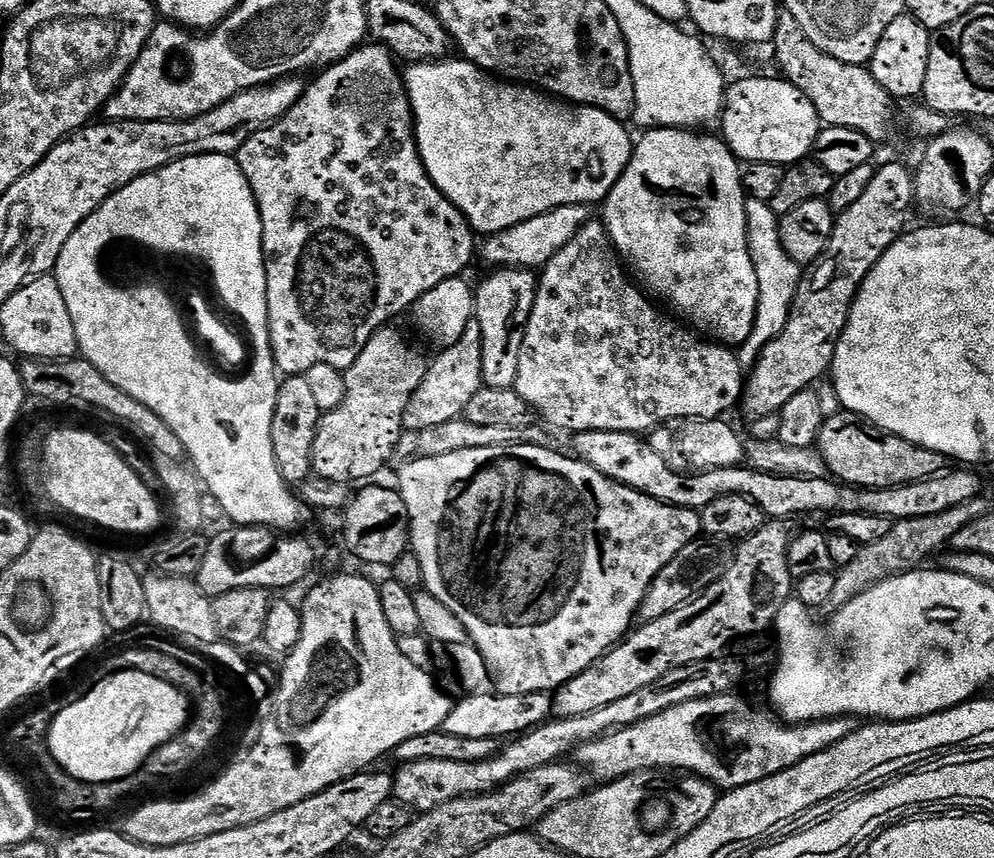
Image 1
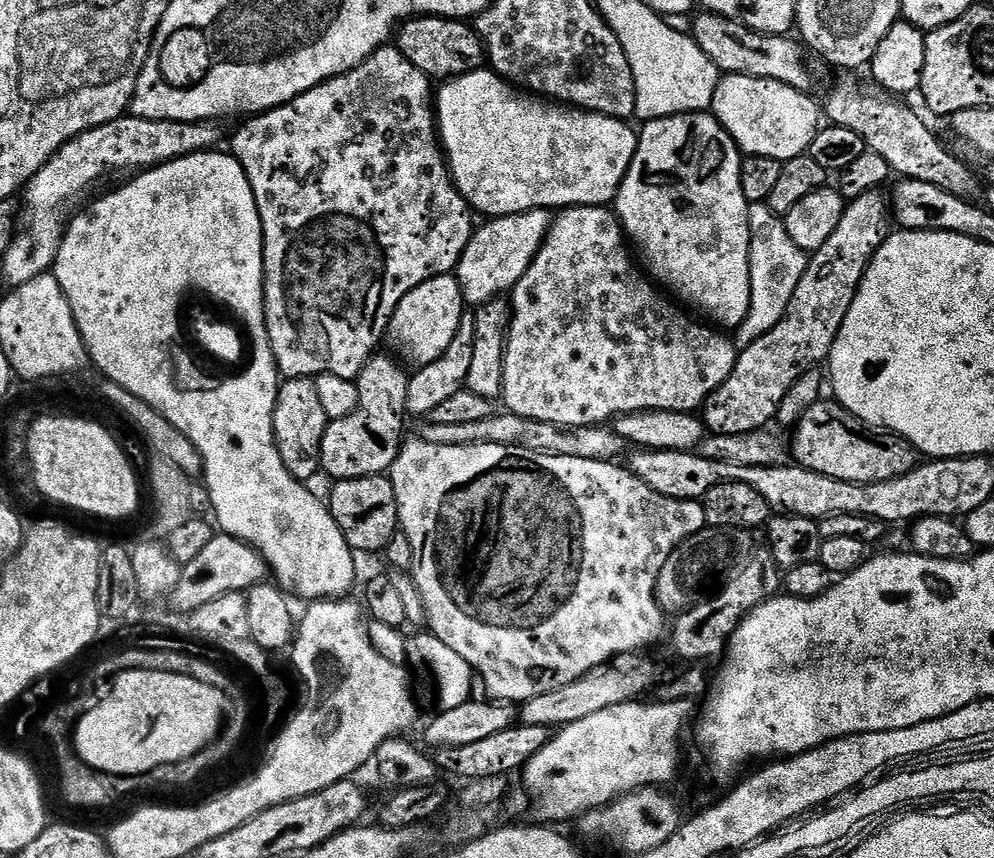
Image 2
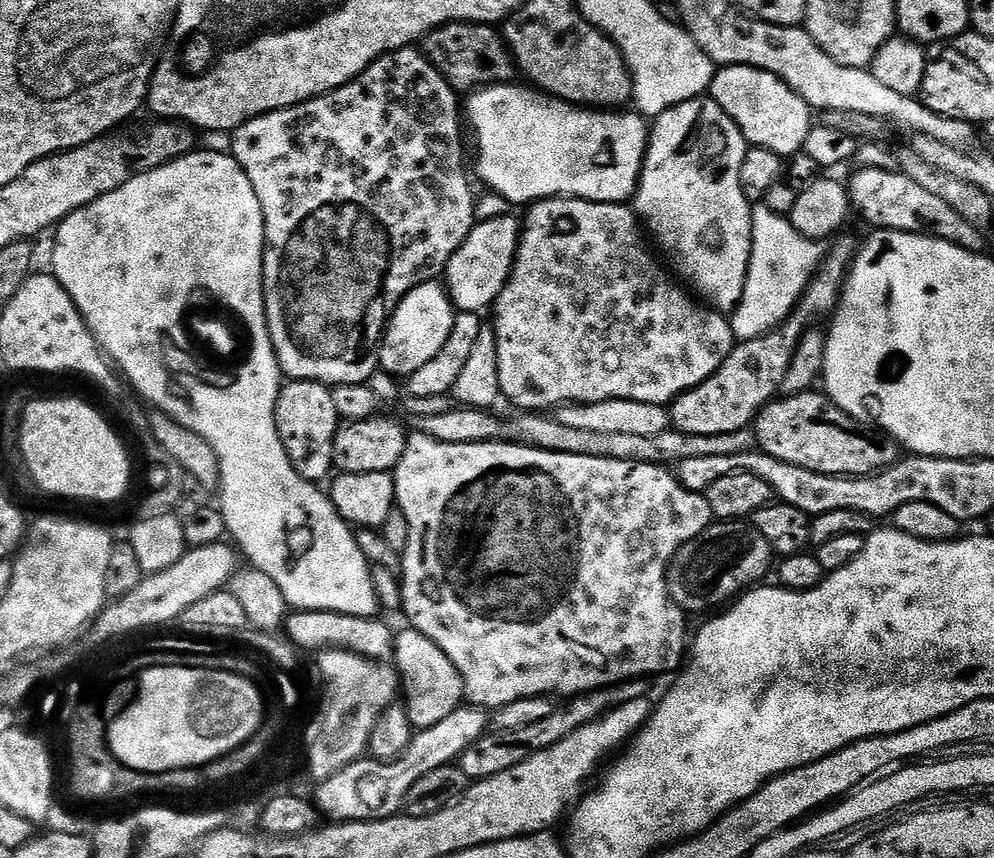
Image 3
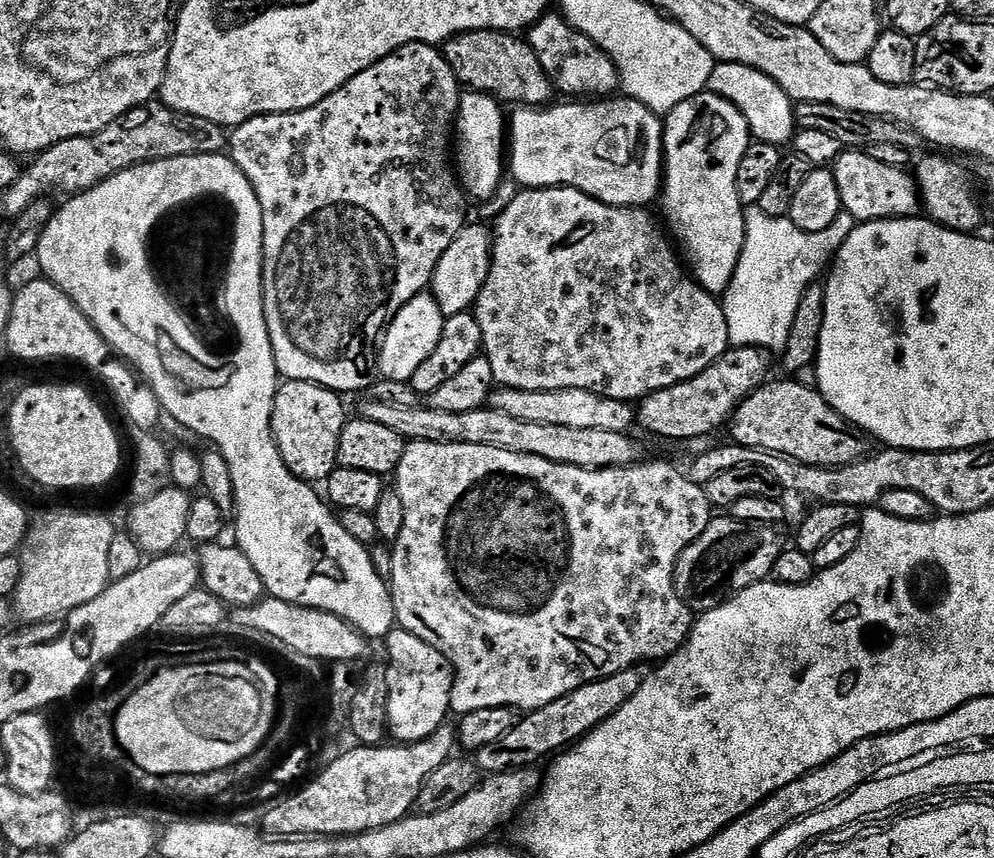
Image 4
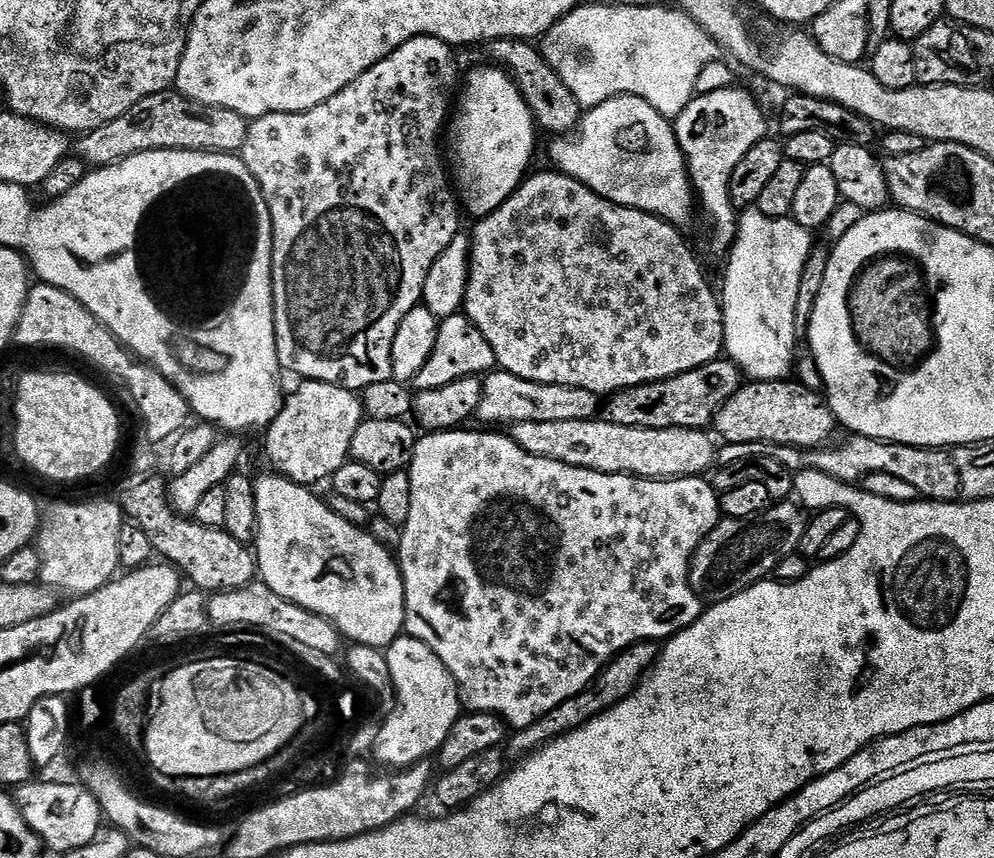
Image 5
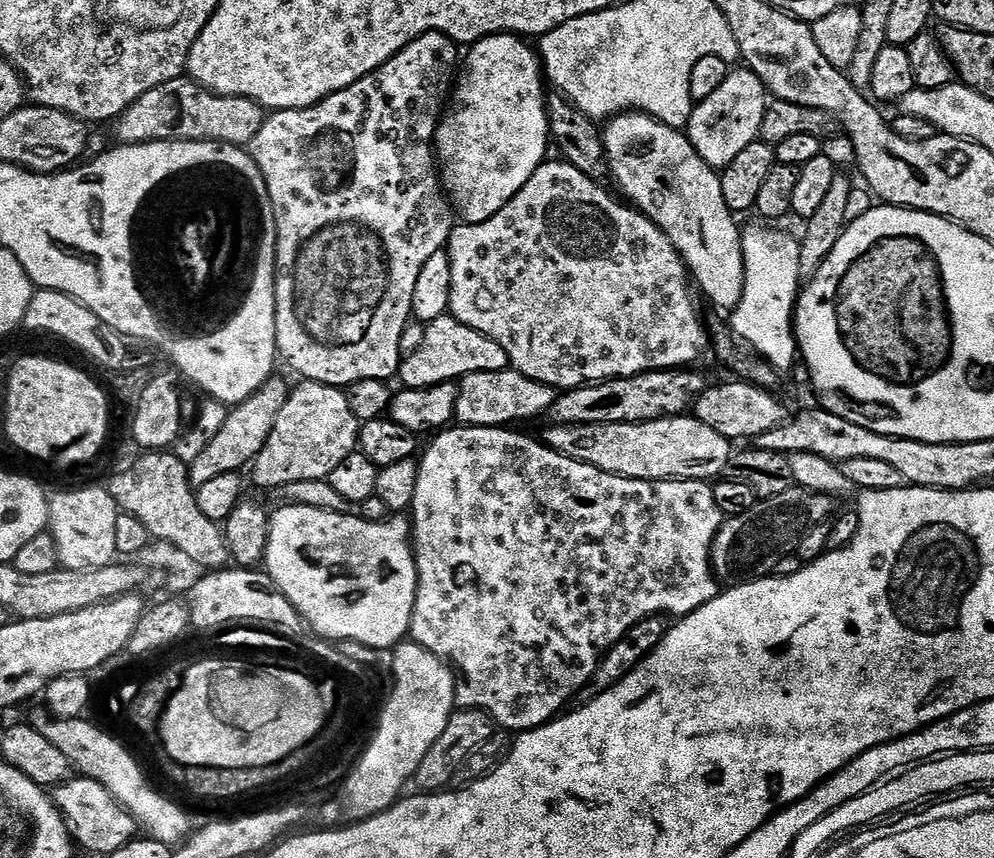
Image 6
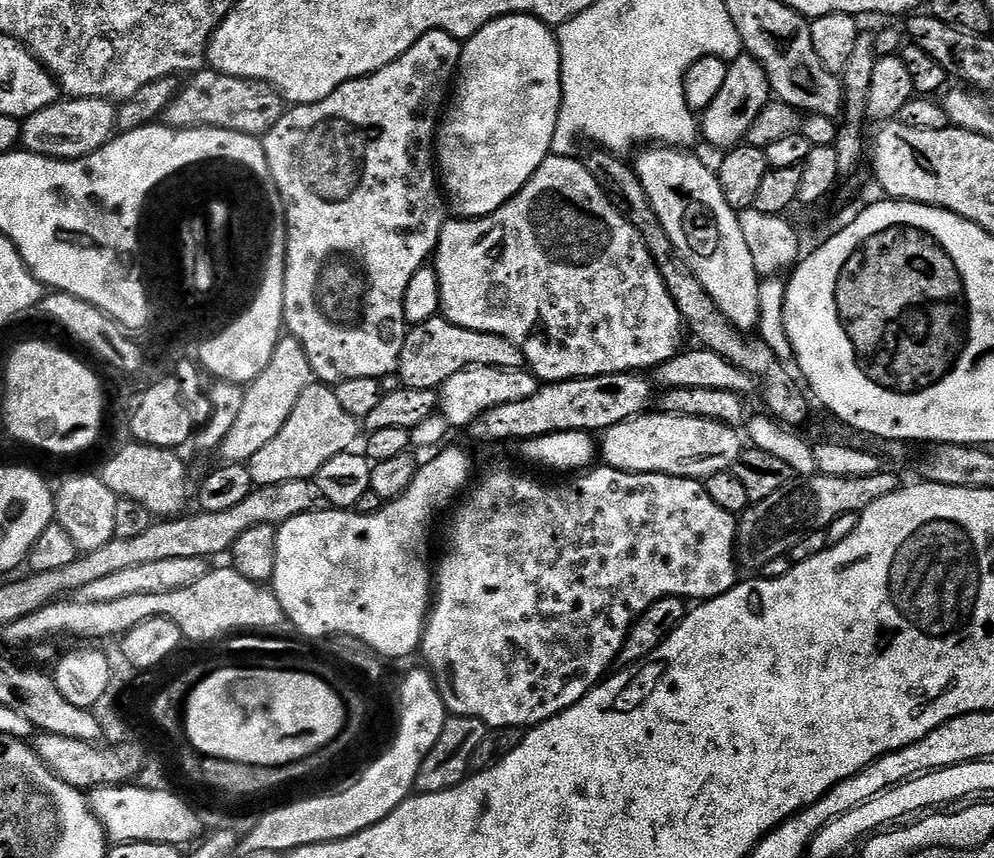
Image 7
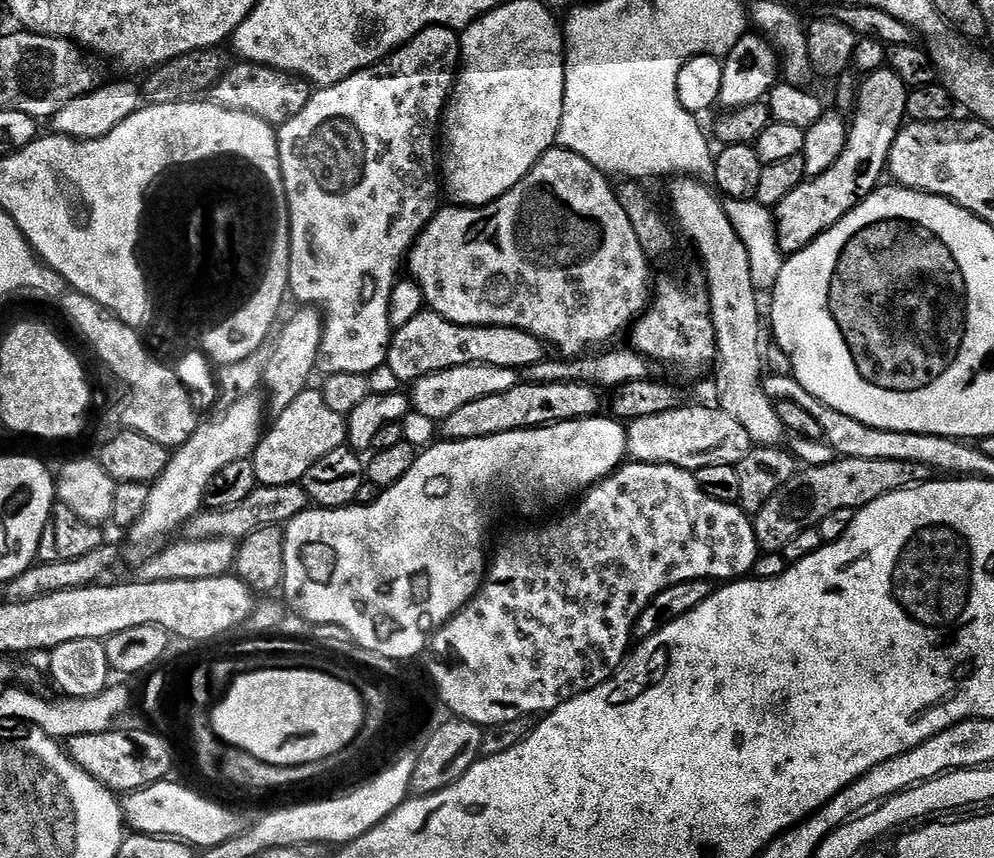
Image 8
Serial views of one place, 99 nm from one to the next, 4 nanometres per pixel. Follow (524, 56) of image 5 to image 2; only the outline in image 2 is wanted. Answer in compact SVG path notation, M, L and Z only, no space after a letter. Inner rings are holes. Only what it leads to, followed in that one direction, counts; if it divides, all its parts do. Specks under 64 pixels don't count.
M419 14L403 21L399 25L398 31L394 36L395 47L400 49L400 53L418 70L422 70L436 82L447 82L453 76L464 76L467 72L479 72L485 67L486 53L484 51L484 41L476 35L475 27L459 20L449 20L447 16L421 16Z

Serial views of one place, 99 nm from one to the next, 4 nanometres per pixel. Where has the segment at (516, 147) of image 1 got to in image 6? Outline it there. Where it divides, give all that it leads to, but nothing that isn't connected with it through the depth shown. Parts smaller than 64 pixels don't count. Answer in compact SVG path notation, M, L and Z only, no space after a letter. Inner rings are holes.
M625 110L611 117L603 125L602 135L611 179L616 179L617 186L633 200L629 201L668 235L695 287L700 287L718 307L735 308L744 289L744 256L740 249L742 228L732 221L735 220L734 214L726 206L726 198L722 198L720 172L700 157L681 129L666 126L661 120L642 112Z

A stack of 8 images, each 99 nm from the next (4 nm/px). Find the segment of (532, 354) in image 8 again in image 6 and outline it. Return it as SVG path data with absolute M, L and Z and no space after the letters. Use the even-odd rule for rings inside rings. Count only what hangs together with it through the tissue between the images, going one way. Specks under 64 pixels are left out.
M445 314L427 321L421 345L401 359L398 380L406 388L429 388L459 382L475 372L503 372L508 367L506 350L494 338Z

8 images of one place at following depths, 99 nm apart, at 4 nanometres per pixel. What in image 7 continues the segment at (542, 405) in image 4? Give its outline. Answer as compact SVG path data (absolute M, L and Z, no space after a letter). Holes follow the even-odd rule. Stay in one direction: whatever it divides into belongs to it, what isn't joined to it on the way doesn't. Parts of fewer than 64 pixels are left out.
M467 368L440 385L438 412L446 418L453 429L464 430L479 416L486 414L486 410L494 410L494 406L502 406L506 402L522 402L522 398L530 398L530 394L534 394L537 387L536 377L524 368Z

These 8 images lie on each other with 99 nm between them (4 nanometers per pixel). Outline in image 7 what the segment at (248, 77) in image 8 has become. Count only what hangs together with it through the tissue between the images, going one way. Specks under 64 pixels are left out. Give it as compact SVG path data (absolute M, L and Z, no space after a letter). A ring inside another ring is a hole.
M201 70L183 81L180 91L166 106L162 120L170 128L221 128L263 138L283 118L285 111L284 97L261 80Z

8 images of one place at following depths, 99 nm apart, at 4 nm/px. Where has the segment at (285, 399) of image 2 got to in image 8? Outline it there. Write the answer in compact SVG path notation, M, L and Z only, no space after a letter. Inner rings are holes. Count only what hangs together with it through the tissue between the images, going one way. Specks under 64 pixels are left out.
M320 390L298 394L298 398L294 398L294 402L290 402L290 406L286 406L286 410L282 410L275 419L272 429L270 424L250 457L257 485L286 486L301 483L306 470L310 470L318 458L326 458L330 450L345 447L348 438L345 417L334 414L334 410L326 406L326 398Z

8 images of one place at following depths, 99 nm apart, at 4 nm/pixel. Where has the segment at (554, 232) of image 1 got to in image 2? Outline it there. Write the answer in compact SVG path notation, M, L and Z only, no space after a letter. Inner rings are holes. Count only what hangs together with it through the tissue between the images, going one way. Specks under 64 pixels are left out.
M545 209L519 212L513 216L498 216L484 222L473 231L470 242L456 264L455 277L461 286L461 293L469 305L479 306L511 293L516 283L532 265L532 259L544 245L553 217Z

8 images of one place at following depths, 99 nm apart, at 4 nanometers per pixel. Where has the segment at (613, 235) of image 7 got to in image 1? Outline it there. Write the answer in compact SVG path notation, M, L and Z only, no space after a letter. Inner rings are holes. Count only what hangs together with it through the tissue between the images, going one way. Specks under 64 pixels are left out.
M589 219L588 223L576 231L574 236L543 268L539 269L536 290L527 309L528 321L524 324L524 337L520 340L520 349L515 349L514 364L516 360L515 392L523 398L540 420L544 419L545 425L553 424L561 428L567 434L577 432L593 432L594 430L606 430L607 432L630 432L633 434L648 434L657 426L667 425L677 420L719 420L725 415L724 411L732 407L743 389L744 376L740 374L740 360L735 356L731 347L719 342L709 342L707 339L699 340L692 332L683 328L683 323L675 324L668 316L663 316L657 305L631 279L624 277L625 265L622 263L617 251L612 247L612 240L608 236L608 230L599 219Z

